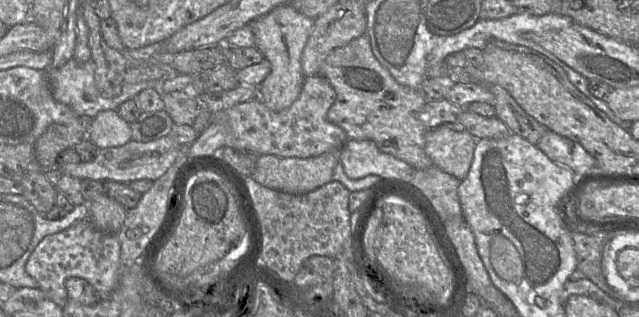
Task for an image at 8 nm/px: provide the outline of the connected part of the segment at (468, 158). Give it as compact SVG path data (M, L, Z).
M446 127L428 129L425 133L425 152L433 166L463 180L473 161L477 139L467 131Z

